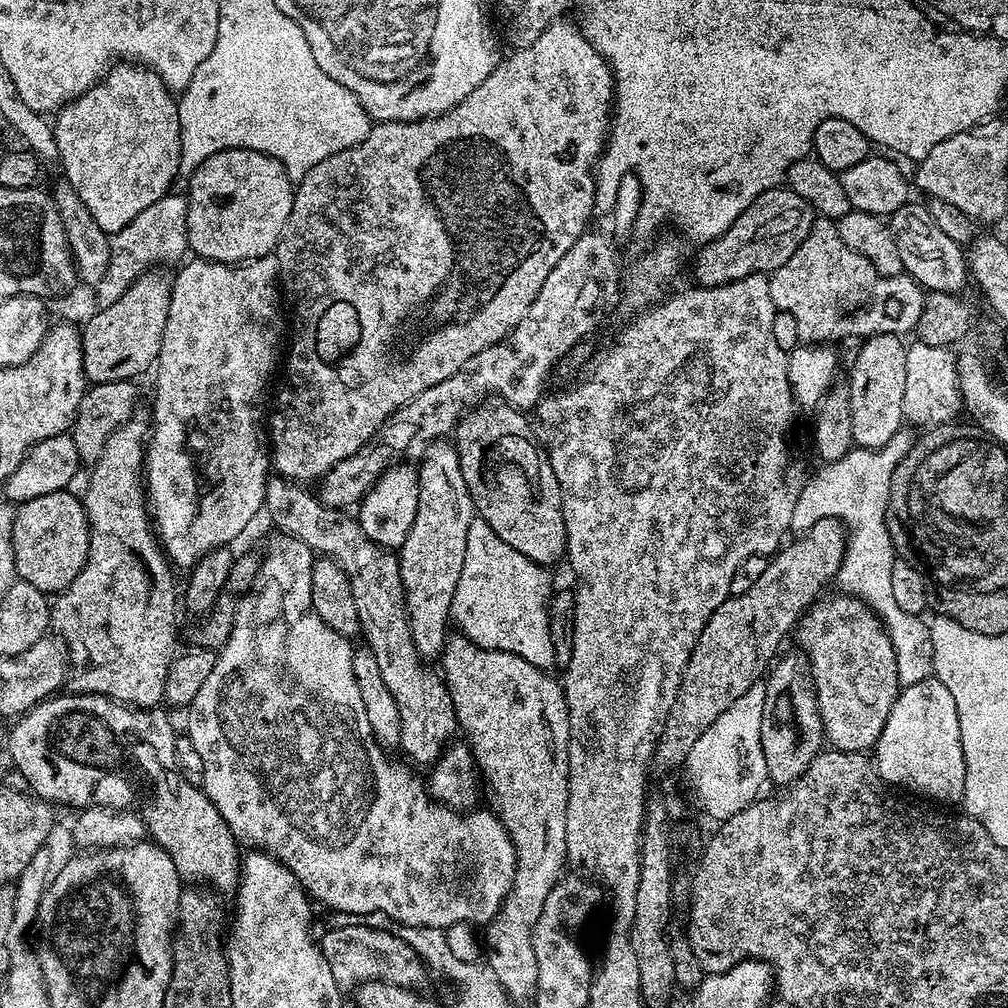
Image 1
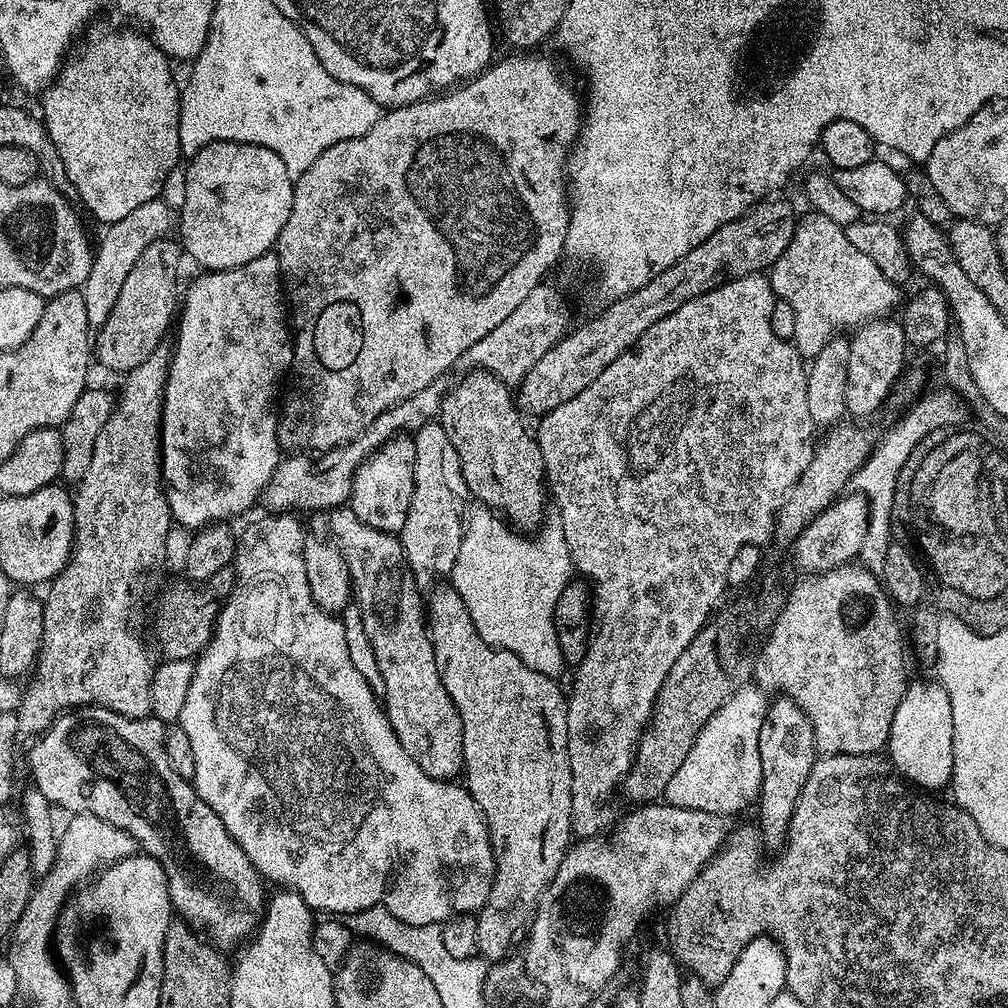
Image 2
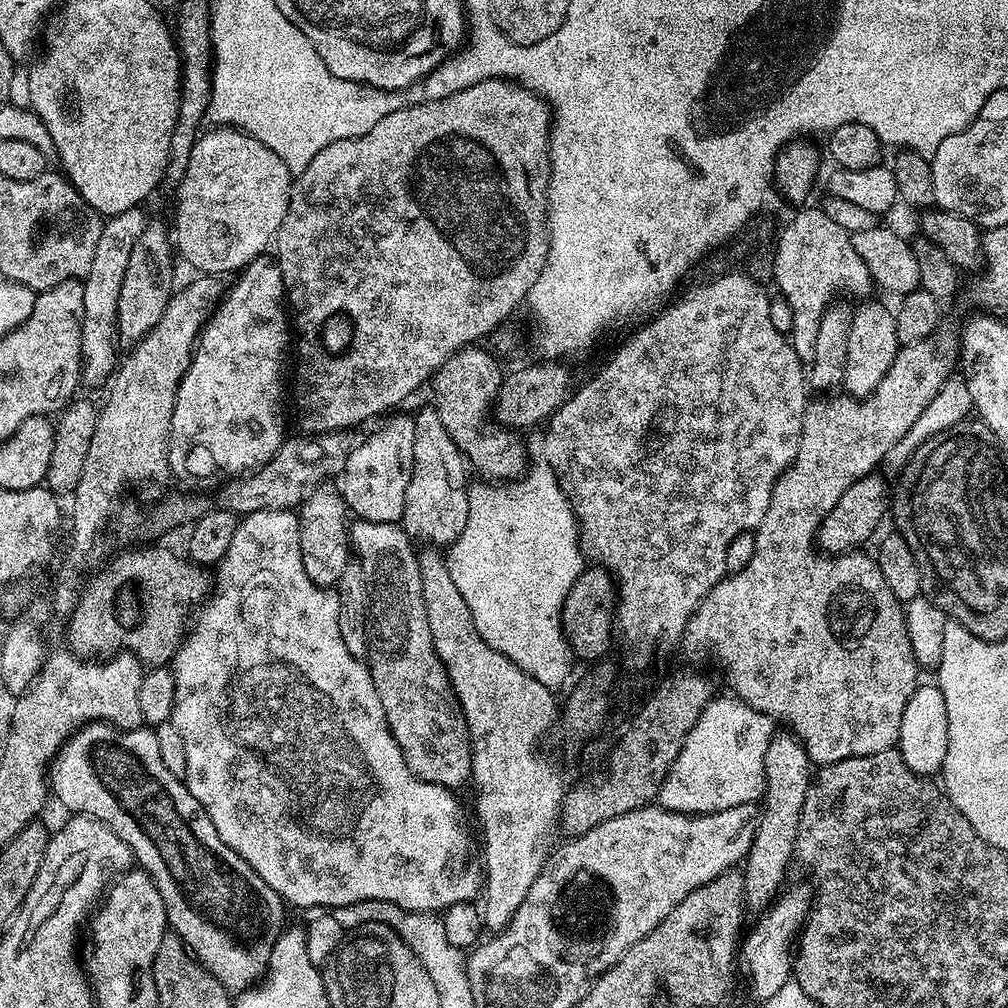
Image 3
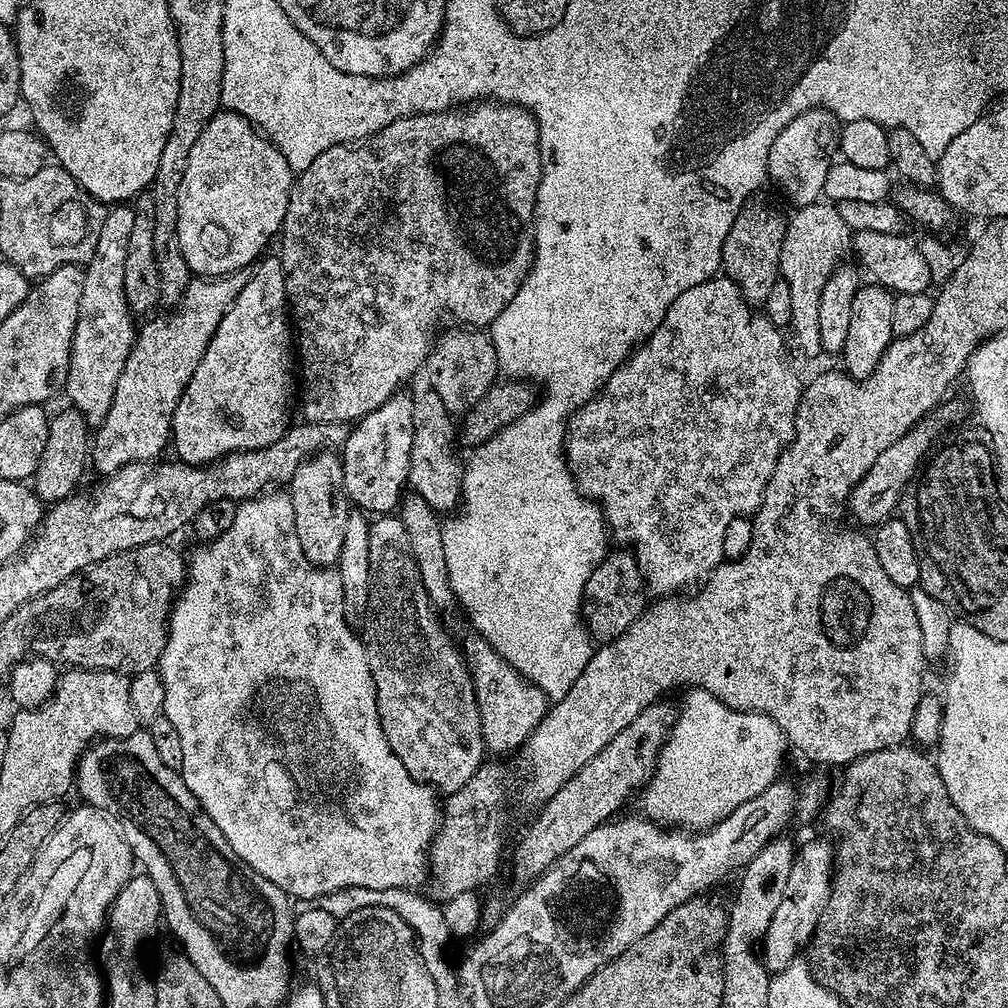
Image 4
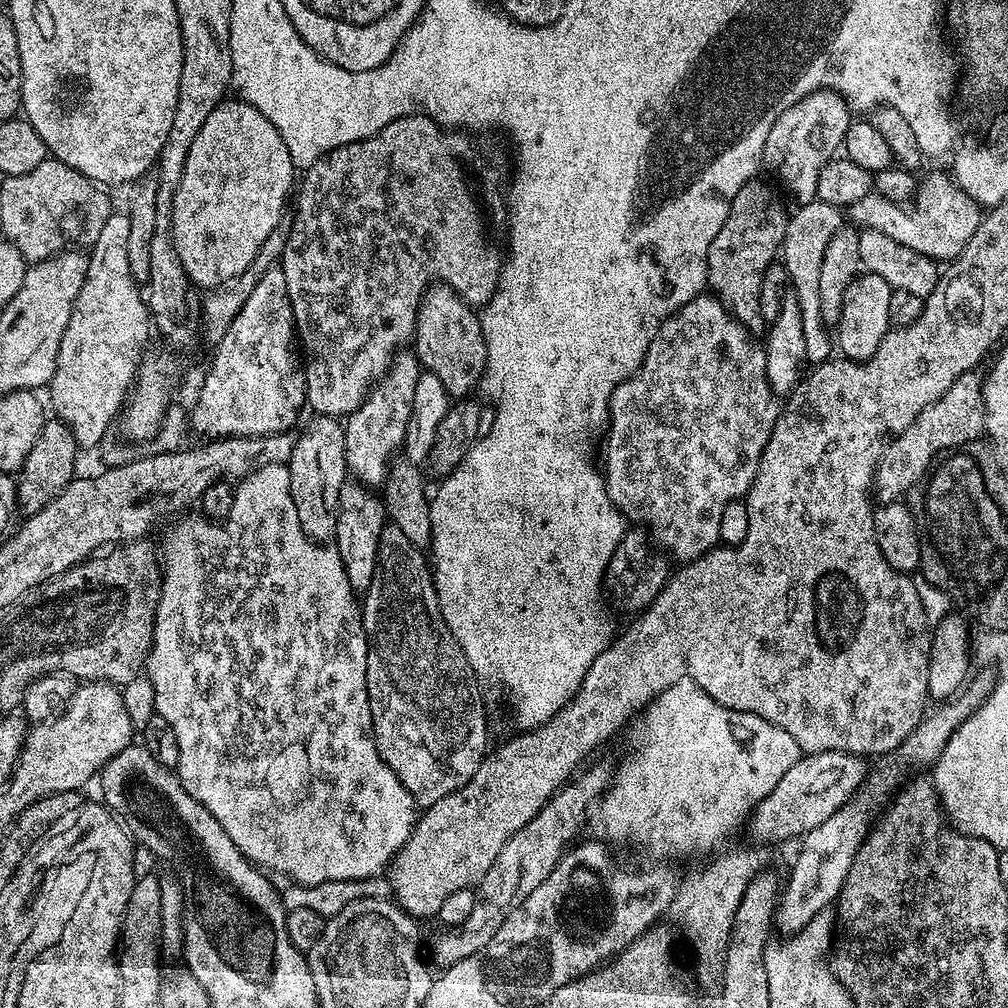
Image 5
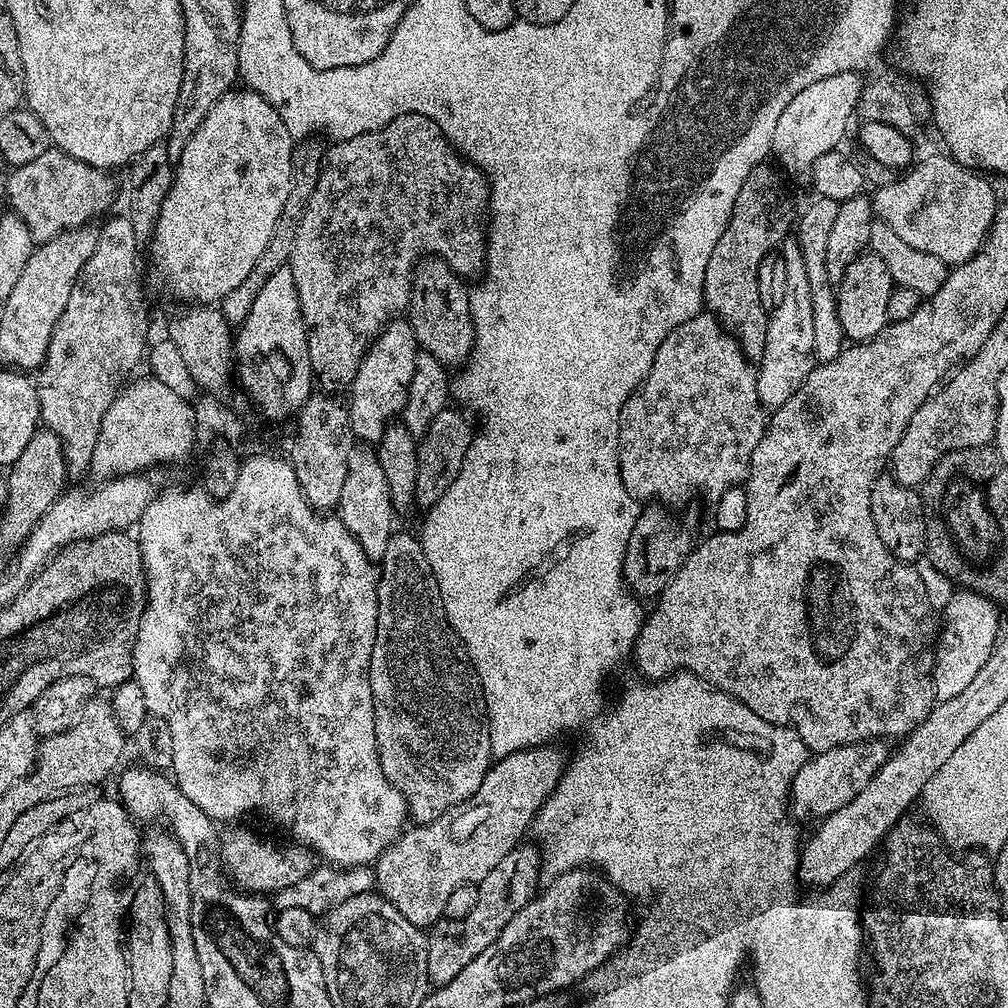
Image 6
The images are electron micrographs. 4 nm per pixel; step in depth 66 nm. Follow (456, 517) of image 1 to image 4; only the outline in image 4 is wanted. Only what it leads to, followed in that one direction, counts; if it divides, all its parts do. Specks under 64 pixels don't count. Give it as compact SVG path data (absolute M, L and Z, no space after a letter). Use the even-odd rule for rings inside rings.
M431 390L423 391L414 396L414 442L410 445L408 484L411 491L421 496L433 511L448 514L461 503L462 464L456 461L456 452L452 449L454 416L446 410L446 406L442 406L442 398L438 398L438 394Z

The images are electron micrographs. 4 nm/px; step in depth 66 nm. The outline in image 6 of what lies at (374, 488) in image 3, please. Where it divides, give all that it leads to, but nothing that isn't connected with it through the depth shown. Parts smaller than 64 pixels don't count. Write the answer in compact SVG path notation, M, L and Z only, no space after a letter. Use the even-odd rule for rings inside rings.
M393 318L381 330L376 341L362 358L358 374L350 385L352 397L347 397L348 421L353 437L365 445L375 445L393 423L403 413L408 401L410 382L414 379L414 362L418 345L414 330L407 319Z

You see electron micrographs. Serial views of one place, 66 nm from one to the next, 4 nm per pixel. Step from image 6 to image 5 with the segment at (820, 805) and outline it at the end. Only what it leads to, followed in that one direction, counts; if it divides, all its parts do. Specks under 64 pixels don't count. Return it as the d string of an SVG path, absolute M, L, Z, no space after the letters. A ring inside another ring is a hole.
M810 752L801 755L798 762L794 762L794 766L790 766L790 770L786 770L786 774L782 774L782 782L778 782L778 786L774 790L770 790L770 794L762 802L758 802L756 807L753 808L751 816L746 821L746 829L753 836L755 843L760 846L764 844L776 844L779 840L792 840L795 841L797 838L802 838L810 830L814 830L814 826L822 826L822 822L826 822L826 818L830 818L830 814L834 814L843 806L848 803L849 800L855 797L856 791L864 785L864 778L870 771L869 761L863 756L856 756L852 752Z

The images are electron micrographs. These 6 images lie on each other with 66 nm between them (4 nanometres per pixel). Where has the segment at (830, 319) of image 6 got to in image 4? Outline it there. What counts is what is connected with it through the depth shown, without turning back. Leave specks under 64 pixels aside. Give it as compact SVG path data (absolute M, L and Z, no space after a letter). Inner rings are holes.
M817 202L797 207L793 212L793 216L787 217L788 229L782 242L780 279L790 286L790 332L796 335L796 344L806 355L816 356L822 352L818 338L818 298L822 298L822 286L826 286L836 265L845 259L844 251L849 251L850 233L835 203Z

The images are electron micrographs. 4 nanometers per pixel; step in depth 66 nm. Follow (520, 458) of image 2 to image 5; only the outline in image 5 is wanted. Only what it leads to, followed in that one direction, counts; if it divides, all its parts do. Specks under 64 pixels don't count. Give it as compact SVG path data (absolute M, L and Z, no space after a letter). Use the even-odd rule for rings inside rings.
M433 283L424 291L424 296L420 299L420 309L416 312L414 351L423 371L432 372L441 379L442 386L446 386L449 397L464 398L475 393L472 391L477 391L486 366L486 338L482 334L477 309L467 304L449 284Z

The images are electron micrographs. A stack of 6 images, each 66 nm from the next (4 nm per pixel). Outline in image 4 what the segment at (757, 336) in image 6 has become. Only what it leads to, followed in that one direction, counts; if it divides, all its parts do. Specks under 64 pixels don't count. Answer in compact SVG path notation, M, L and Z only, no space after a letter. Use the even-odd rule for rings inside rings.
M749 202L740 209L738 218L734 218L730 232L722 242L720 262L723 275L736 283L750 306L763 305L766 294L770 294L770 286L780 279L780 255L787 229L785 213L768 204Z

